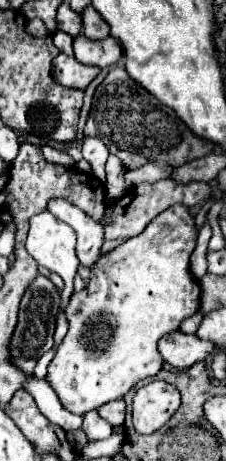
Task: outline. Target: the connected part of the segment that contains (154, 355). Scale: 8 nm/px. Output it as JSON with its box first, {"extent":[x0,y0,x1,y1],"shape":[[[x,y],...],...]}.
{"extent":[46,204,202,414],"shape":[[[174,204],[174,206],[170,206],[168,210],[164,210],[160,216],[156,216],[156,218],[146,226],[146,230],[144,230],[140,236],[128,238],[126,242],[122,242],[120,246],[116,246],[116,248],[110,250],[108,254],[100,256],[100,260],[92,266],[90,280],[88,280],[86,288],[82,288],[80,292],[74,292],[74,294],[70,296],[70,302],[68,302],[66,308],[64,308],[64,314],[66,314],[66,320],[68,320],[68,332],[66,332],[66,336],[64,336],[64,340],[62,340],[62,344],[60,344],[60,348],[58,348],[58,352],[56,352],[56,356],[54,356],[54,360],[50,362],[50,366],[48,366],[48,376],[46,376],[48,384],[54,388],[54,392],[58,394],[58,398],[60,398],[60,402],[62,402],[62,406],[64,406],[66,410],[70,410],[70,412],[74,412],[74,414],[86,414],[86,412],[90,412],[90,410],[96,410],[96,408],[100,408],[102,404],[110,402],[110,400],[124,398],[124,396],[132,390],[132,386],[134,386],[136,382],[140,382],[140,380],[144,380],[144,378],[152,378],[152,376],[156,376],[156,374],[160,372],[160,368],[162,368],[162,364],[164,364],[164,358],[162,358],[160,352],[158,352],[158,340],[160,340],[162,336],[166,336],[166,334],[176,332],[178,326],[180,326],[180,322],[182,322],[184,318],[188,318],[188,316],[192,316],[192,314],[196,314],[196,312],[200,310],[200,292],[202,292],[202,290],[200,290],[196,278],[194,278],[192,272],[190,272],[190,256],[192,256],[192,252],[194,252],[194,248],[196,248],[196,238],[198,238],[198,228],[196,228],[196,224],[194,224],[194,216],[190,214],[188,206]]]}

